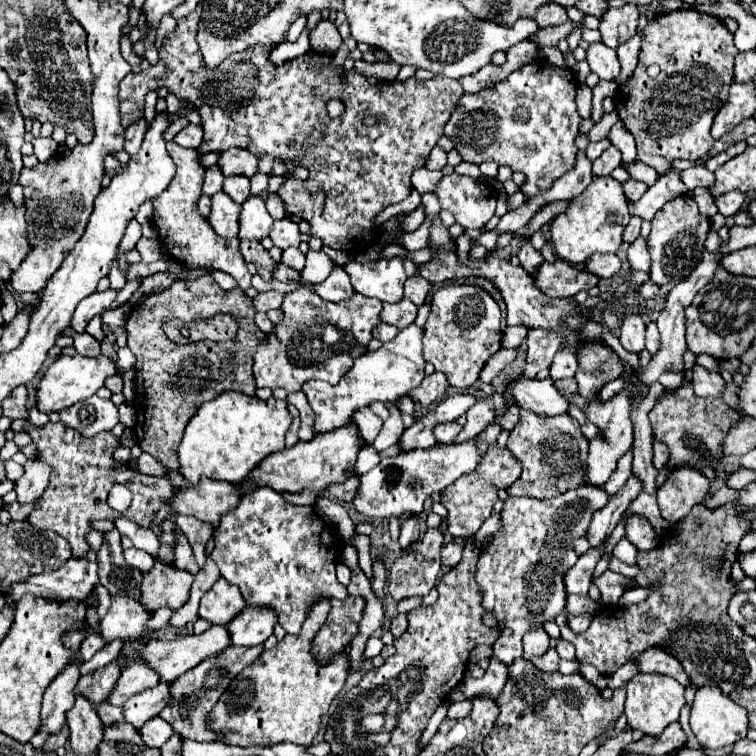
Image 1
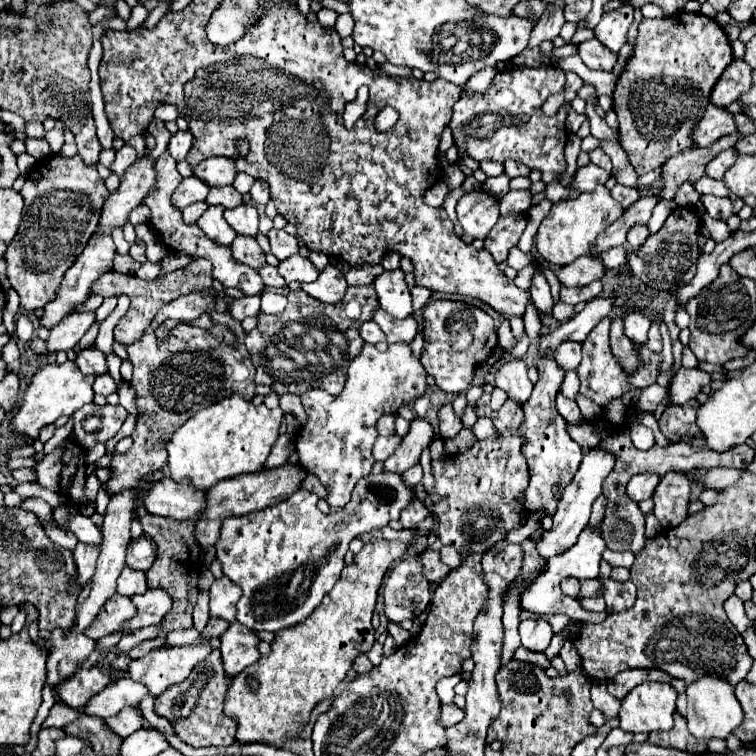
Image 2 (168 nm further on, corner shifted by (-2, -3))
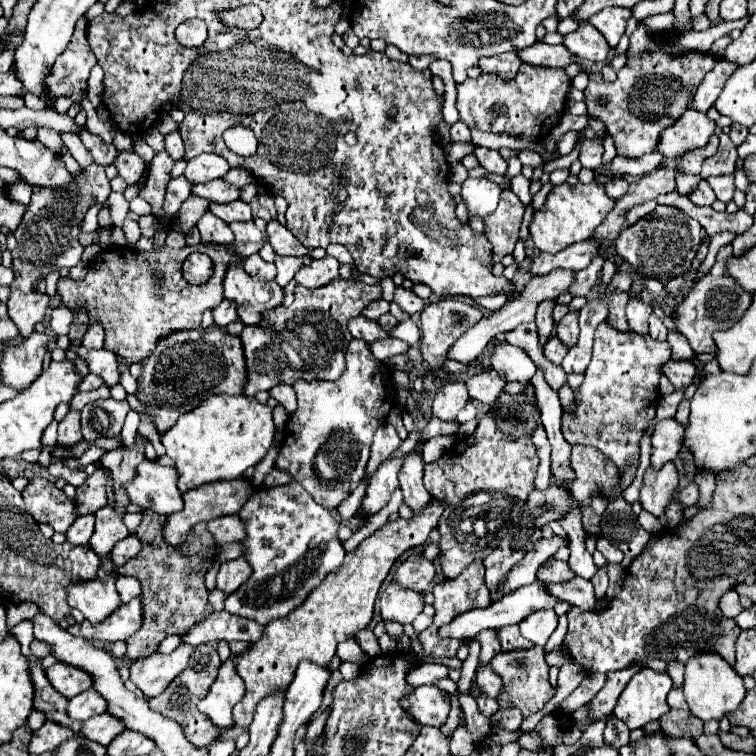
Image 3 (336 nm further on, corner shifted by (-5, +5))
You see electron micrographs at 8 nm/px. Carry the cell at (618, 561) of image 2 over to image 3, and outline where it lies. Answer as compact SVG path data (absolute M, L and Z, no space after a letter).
M603 536L601 538L597 538L597 550L607 558L607 562L609 564L619 564L621 560L623 560L623 552L619 552L619 548L615 548L609 540L605 540Z

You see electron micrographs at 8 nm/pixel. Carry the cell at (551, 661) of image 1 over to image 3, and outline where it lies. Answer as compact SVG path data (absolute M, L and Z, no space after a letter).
M517 626L499 628L497 630L497 636L499 636L499 642L501 642L501 650L503 652L511 652L511 650L521 650L521 648L531 648L533 646L529 640L525 640L519 634L519 628Z

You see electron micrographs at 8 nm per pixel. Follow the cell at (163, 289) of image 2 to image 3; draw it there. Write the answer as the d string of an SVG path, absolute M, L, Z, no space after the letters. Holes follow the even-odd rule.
M199 244L199 246L185 246L179 250L171 250L167 246L161 246L161 248L153 248L151 252L139 252L139 250L133 250L127 246L111 246L95 256L95 260L89 264L89 272L83 280L73 280L67 274L63 274L57 282L57 294L61 296L61 300L67 308L73 308L73 310L83 308L89 316L89 324L95 324L95 322L101 324L105 330L105 346L103 348L117 354L127 366L131 366L133 362L147 360L153 354L153 350L161 338L167 338L169 334L175 334L181 330L199 328L203 312L215 308L223 300L225 272L237 260L241 260L241 256L237 252L231 252L227 246ZM191 252L203 252L213 260L213 276L209 278L207 284L193 286L193 284L185 282L181 266ZM105 274L115 274L111 278L111 282L107 284L107 288L105 288Z

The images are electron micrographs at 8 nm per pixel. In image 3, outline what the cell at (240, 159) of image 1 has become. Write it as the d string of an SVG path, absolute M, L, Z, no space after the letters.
M203 154L203 156L195 156L195 158L187 160L187 168L185 168L183 176L191 184L199 184L203 180L223 178L227 174L227 170L229 170L229 164L225 160L221 160L221 156Z

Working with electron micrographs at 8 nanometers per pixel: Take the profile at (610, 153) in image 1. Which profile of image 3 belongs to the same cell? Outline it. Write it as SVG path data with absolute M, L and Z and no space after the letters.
M585 140L581 144L581 152L579 152L579 160L583 164L583 168L597 168L601 166L601 156L603 156L603 144L599 144L599 140Z

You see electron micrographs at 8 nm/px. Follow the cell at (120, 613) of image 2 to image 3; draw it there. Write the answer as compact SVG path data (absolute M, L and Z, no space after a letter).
M115 576L79 580L79 584L67 586L67 604L79 610L91 624L103 622L115 608L119 608L119 592L115 588Z

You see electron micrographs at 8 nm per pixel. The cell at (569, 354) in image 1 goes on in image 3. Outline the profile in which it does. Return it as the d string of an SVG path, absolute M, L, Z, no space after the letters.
M567 312L561 322L557 324L557 336L563 340L563 344L567 344L569 348L575 346L577 336L579 336L579 326L577 326L577 312Z

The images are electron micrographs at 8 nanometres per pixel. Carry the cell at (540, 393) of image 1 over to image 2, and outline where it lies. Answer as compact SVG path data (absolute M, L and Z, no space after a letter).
M512 360L504 362L496 370L496 386L502 388L514 402L524 404L534 390L534 384L526 376L526 362L524 360Z

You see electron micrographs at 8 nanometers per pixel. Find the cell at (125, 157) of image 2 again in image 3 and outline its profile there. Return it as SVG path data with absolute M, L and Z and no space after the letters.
M133 150L131 152L121 152L115 160L115 166L119 170L119 176L127 182L127 184L137 184L147 168L147 164L143 162L141 156L137 156Z

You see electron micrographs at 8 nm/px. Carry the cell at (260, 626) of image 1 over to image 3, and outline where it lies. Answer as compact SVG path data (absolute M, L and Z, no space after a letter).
M233 656L219 668L217 680L211 684L207 696L197 704L197 708L211 720L211 724L219 730L217 738L225 736L227 730L233 728L233 706L243 698L245 682L233 670Z

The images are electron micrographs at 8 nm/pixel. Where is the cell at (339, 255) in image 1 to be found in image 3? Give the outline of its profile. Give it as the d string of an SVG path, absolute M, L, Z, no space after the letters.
M271 220L267 224L267 234L269 234L269 244L279 256L311 256L313 259L321 259L326 255L324 248L305 248L283 224L277 220Z

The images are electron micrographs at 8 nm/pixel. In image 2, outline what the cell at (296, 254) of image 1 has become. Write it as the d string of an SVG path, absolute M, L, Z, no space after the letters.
M294 254L290 258L286 258L284 262L280 262L278 266L280 274L286 278L286 282L298 280L298 282L312 282L318 278L318 270L312 266L312 262L300 254Z

